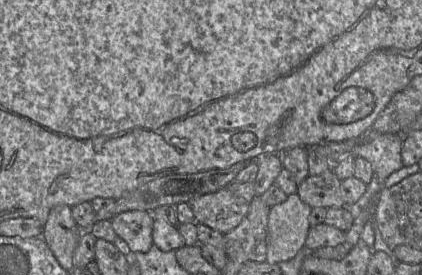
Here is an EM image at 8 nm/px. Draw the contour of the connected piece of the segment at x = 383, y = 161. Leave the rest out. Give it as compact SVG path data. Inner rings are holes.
M366 132L364 135L362 135L359 138L352 139L352 140L358 140L356 145L354 146L352 150L352 155L355 157L364 158L367 160L373 169L373 176L377 176L379 179L379 184L381 186L384 186L385 180L395 171L402 168L404 165L401 160L401 146L402 146L402 134L371 134L373 132Z

